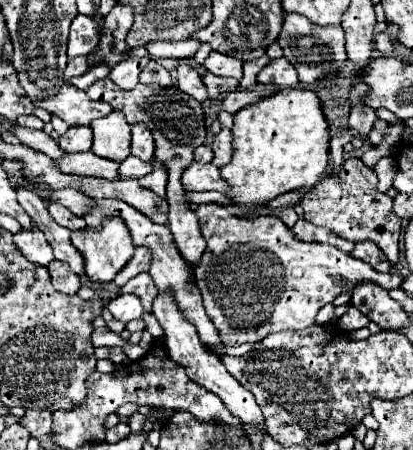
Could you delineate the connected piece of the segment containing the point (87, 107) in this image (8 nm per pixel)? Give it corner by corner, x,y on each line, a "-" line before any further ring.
65,83
55,97
43,99
43,101
33,101
33,103
37,107
43,107
45,111
49,111
51,115
61,117
69,125
89,125
91,119
103,117
111,111
111,107
107,107
107,103
91,101
85,91
73,87
71,83

